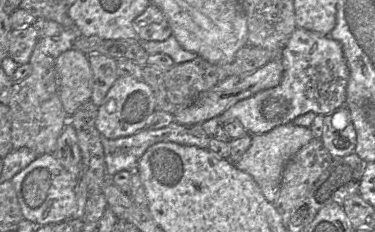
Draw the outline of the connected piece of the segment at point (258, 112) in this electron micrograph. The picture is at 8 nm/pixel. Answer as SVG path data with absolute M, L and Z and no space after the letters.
M297 27L282 49L280 58L283 65L280 83L230 106L219 115L220 125L238 120L251 135L264 134L277 126L293 122L305 113L325 116L345 105L350 70L338 41L329 35Z

